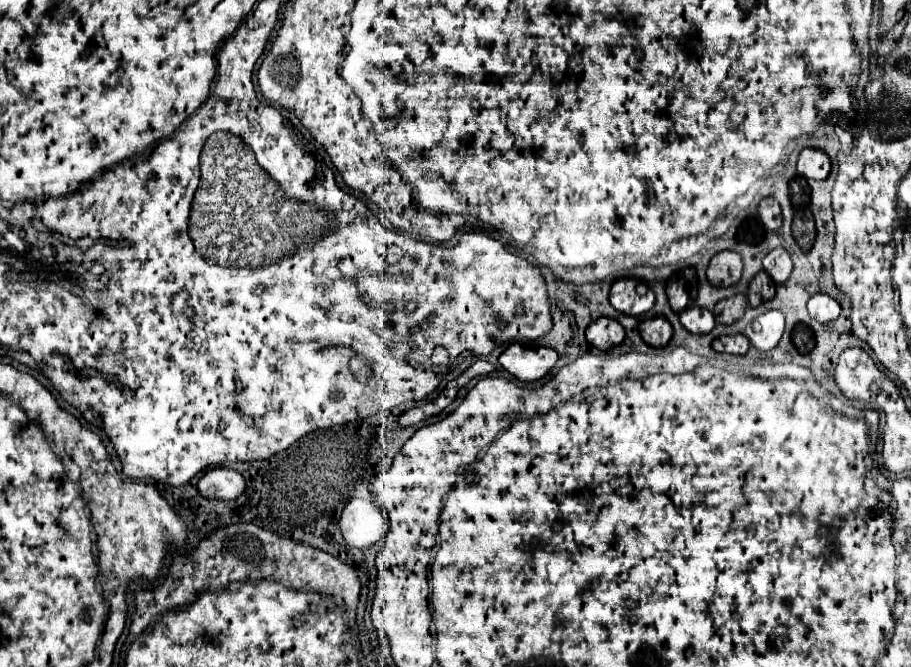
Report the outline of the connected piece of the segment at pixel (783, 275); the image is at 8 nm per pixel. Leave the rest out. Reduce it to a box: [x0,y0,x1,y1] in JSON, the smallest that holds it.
[764,248,792,284]

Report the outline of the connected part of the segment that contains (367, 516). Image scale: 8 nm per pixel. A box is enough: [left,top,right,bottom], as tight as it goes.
[338,498,386,550]

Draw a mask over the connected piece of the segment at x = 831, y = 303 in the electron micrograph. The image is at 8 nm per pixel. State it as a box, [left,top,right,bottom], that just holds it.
[808,294,840,322]

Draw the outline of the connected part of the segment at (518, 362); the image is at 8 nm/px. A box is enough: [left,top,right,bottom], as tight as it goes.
[498,342,558,382]

